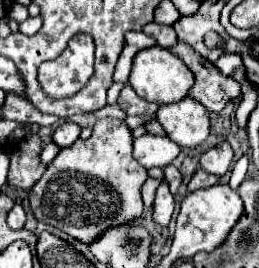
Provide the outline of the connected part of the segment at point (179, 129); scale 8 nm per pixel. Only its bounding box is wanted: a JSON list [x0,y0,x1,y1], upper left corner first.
[157,98,211,148]

